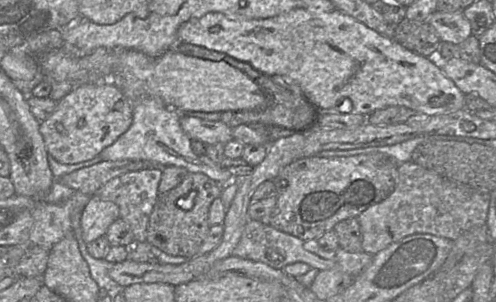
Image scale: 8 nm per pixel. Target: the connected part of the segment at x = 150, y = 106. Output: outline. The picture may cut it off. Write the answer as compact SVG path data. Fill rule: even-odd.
M145 98L133 104L133 119L130 127L112 145L100 154L102 161L141 160L149 165L180 166L189 173L203 173L225 185L234 181L234 176L220 168L206 154L197 155L191 147L191 139L180 125L180 114L173 106L165 105L155 98Z

